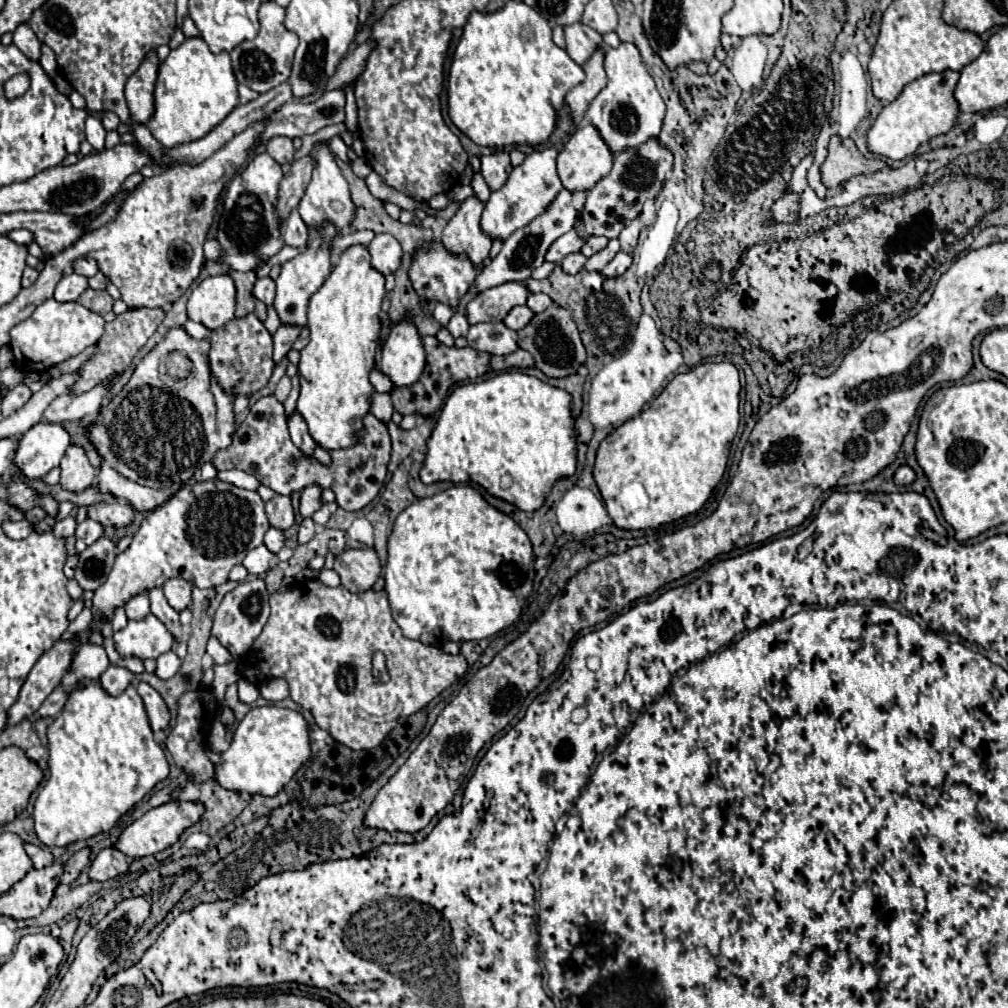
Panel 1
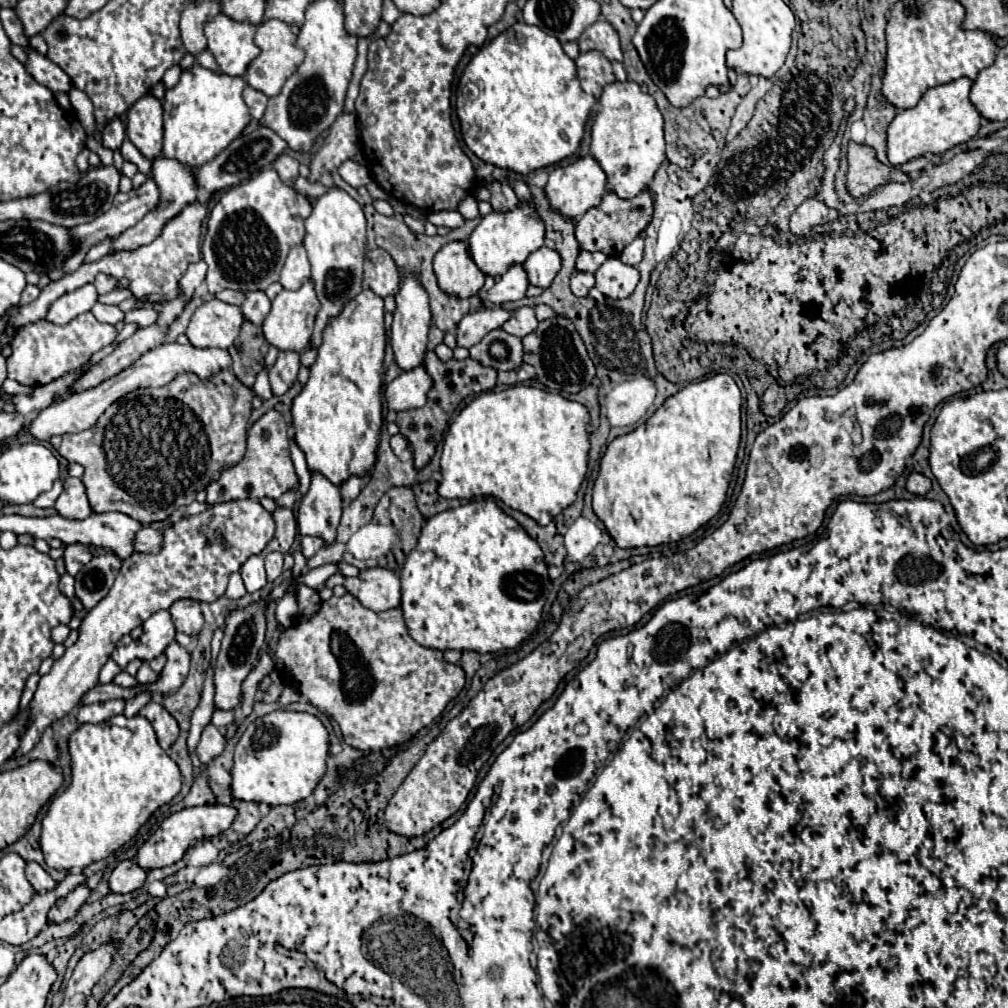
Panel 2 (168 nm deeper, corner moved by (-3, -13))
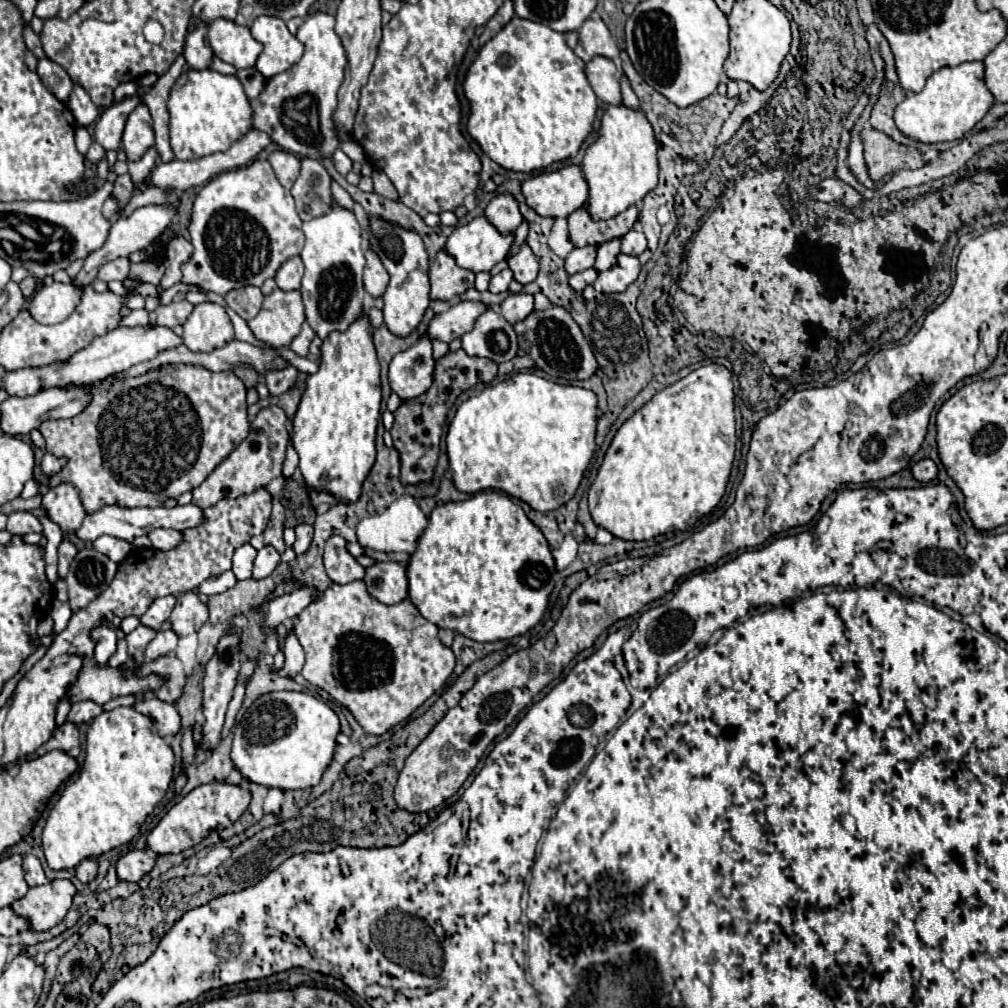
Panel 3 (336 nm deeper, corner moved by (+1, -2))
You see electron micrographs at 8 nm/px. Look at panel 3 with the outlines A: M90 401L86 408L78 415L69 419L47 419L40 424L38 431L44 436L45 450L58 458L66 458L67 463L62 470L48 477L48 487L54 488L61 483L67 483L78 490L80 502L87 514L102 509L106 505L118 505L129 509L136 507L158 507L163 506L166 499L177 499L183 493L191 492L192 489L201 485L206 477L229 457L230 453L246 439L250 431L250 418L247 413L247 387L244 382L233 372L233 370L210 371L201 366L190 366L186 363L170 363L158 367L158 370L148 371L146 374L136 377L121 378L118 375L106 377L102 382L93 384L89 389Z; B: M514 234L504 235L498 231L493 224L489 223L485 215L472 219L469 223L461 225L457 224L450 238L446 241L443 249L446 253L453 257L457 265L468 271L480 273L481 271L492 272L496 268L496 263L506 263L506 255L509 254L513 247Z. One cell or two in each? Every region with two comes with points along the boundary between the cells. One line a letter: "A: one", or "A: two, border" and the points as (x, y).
A: one
B: one

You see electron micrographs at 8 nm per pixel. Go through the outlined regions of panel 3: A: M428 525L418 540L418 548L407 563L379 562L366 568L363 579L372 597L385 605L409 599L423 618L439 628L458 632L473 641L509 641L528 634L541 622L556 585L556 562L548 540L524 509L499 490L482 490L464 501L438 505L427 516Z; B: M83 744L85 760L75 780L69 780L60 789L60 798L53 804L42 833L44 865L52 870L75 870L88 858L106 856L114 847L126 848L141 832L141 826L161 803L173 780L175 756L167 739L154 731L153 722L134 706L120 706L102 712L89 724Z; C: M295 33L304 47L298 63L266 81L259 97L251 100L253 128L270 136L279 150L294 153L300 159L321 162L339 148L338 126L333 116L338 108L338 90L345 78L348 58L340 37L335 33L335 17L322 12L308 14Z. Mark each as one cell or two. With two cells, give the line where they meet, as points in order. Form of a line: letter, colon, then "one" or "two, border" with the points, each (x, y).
A: two, border (406, 563), (407, 580), (409, 597)
B: one
C: one

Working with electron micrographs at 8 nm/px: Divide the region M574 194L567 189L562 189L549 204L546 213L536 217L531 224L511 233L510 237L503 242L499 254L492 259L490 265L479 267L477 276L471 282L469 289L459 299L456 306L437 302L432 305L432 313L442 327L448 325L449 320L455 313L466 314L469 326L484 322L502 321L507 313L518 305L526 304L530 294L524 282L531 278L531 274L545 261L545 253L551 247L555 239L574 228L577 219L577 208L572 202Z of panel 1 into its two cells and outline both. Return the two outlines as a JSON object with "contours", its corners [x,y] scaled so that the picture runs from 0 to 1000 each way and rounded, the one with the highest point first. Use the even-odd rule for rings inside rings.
{"contours":[[[[558,188],[551,195],[551,198],[545,202],[542,211],[538,211],[532,215],[527,222],[522,223],[518,227],[513,227],[507,231],[506,235],[499,240],[499,245],[495,252],[488,257],[486,263],[475,265],[473,274],[467,280],[465,287],[455,297],[452,304],[442,303],[441,301],[434,300],[429,303],[429,311],[438,324],[444,322],[445,317],[451,311],[462,312],[461,306],[471,297],[476,291],[483,287],[499,283],[506,280],[521,280],[527,276],[527,272],[533,265],[536,265],[541,259],[541,251],[547,245],[551,237],[557,235],[560,231],[566,229],[569,226],[569,221],[572,217],[572,206],[567,200],[569,192],[563,188]]],[[[520,280],[499,281],[479,289],[461,306],[465,323],[480,319],[499,319],[509,305],[522,302],[525,292]]]]}

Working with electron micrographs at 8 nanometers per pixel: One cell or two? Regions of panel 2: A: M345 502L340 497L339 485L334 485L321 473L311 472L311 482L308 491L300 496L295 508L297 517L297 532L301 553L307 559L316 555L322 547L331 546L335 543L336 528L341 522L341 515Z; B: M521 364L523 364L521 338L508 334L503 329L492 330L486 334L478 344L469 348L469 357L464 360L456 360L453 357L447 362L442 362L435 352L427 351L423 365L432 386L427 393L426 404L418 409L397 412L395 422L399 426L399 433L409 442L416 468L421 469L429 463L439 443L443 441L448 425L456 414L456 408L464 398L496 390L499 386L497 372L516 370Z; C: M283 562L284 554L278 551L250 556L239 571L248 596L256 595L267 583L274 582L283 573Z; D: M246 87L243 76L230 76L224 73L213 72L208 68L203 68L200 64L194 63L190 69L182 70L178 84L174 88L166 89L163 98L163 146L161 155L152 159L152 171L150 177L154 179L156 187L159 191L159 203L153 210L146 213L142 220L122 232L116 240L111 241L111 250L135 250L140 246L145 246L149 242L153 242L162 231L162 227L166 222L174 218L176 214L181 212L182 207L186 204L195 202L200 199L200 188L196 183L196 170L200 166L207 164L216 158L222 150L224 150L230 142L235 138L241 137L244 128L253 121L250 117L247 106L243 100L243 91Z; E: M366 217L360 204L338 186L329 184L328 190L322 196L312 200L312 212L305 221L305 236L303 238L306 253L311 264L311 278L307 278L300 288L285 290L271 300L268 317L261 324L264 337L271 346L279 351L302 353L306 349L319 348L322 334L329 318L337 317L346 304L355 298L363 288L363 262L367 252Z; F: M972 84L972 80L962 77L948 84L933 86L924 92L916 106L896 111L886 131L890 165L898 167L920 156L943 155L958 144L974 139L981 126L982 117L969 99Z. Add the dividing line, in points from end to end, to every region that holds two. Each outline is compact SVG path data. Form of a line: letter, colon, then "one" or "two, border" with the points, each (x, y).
A: two, border (300, 537), (303, 535), (317, 536), (326, 545)
B: two, border (468, 357), (483, 365), (493, 367), (497, 371)
C: two, border (264, 554), (264, 568), (268, 582)
D: two, border (160, 155), (177, 159), (196, 168)
E: two, border (311, 278), (320, 305), (306, 344), (308, 347)
F: one

